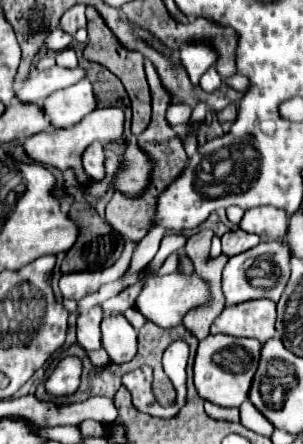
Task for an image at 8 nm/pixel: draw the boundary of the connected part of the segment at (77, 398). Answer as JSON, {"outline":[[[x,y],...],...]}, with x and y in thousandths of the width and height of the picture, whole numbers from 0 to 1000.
{"outline":[[[257,773],[231,777],[231,782],[218,786],[218,800],[251,800],[251,804],[264,804],[271,818],[277,818],[271,872],[264,872],[244,890],[218,894],[224,908],[264,908],[264,903],[284,903],[284,899],[297,899],[297,894],[363,894],[363,899],[376,899],[383,881],[396,876],[396,849],[389,849],[389,845],[363,840],[356,831],[310,840],[310,822],[304,822],[304,813],[290,809],[290,795],[284,795]]]}

